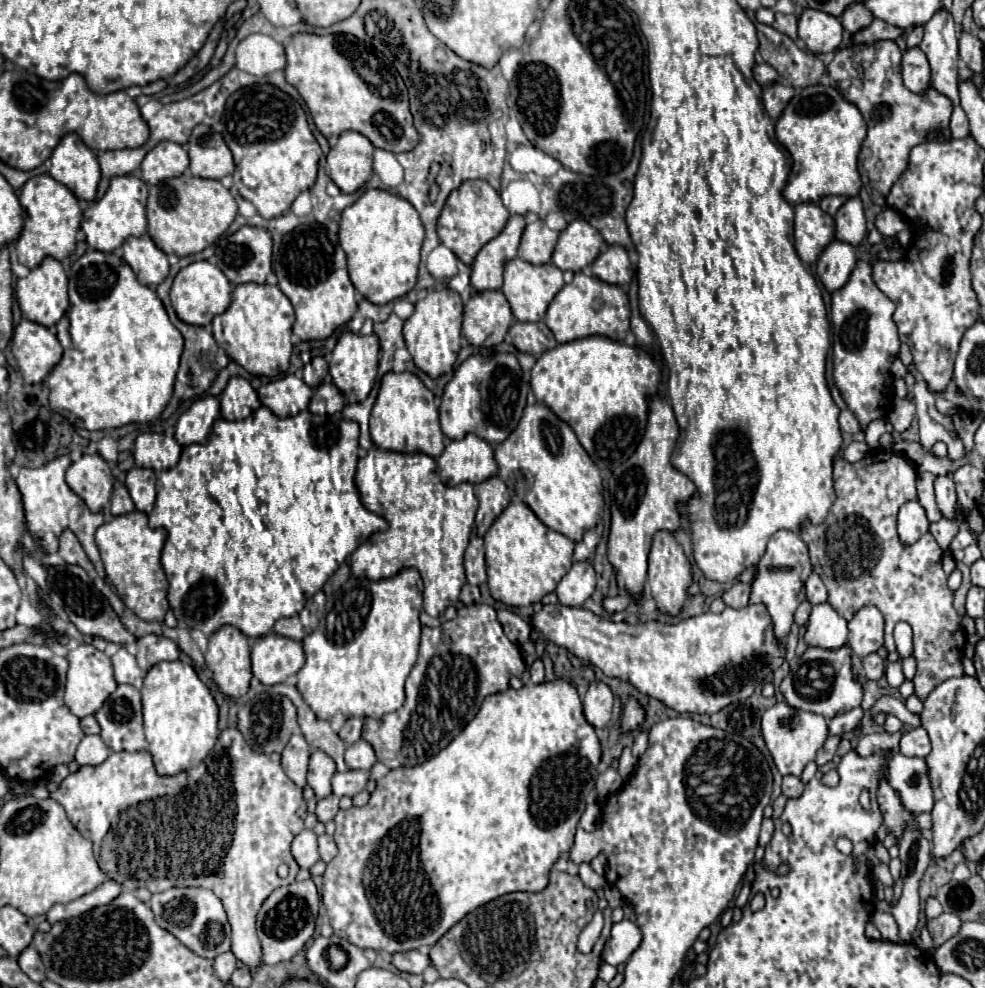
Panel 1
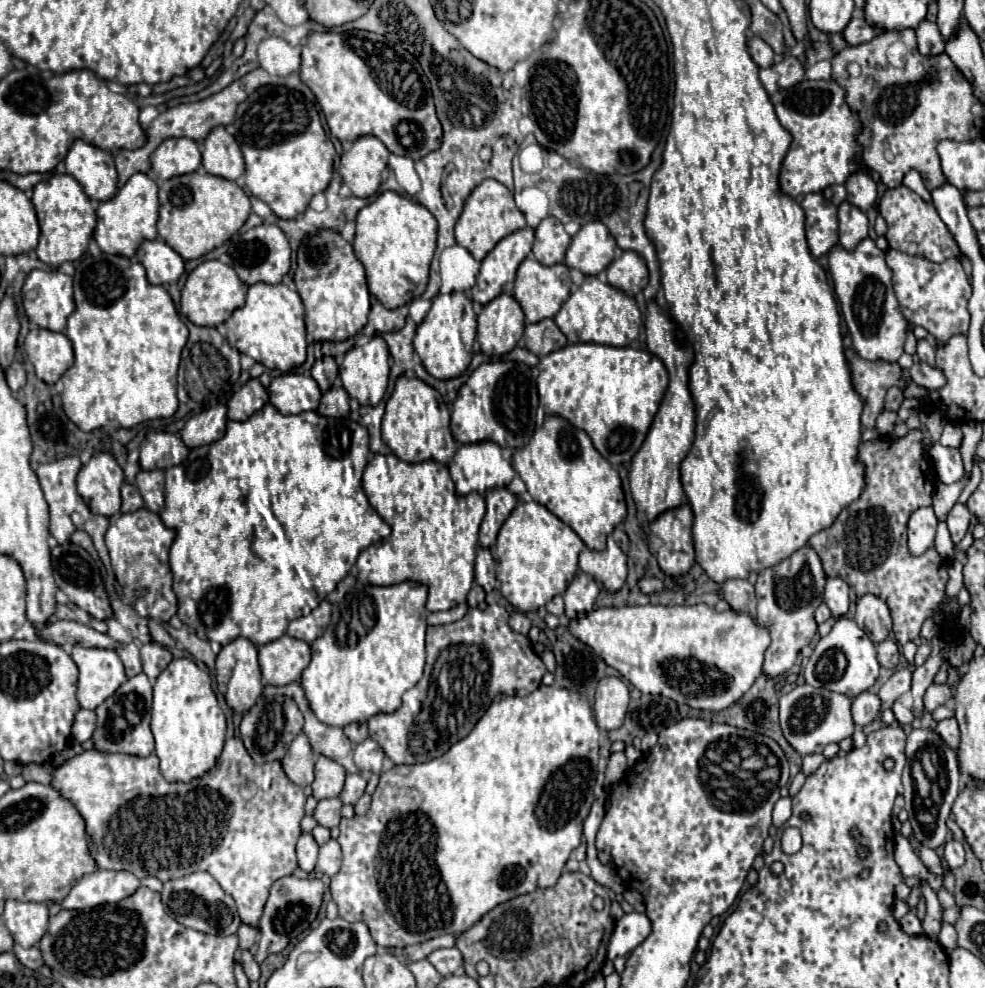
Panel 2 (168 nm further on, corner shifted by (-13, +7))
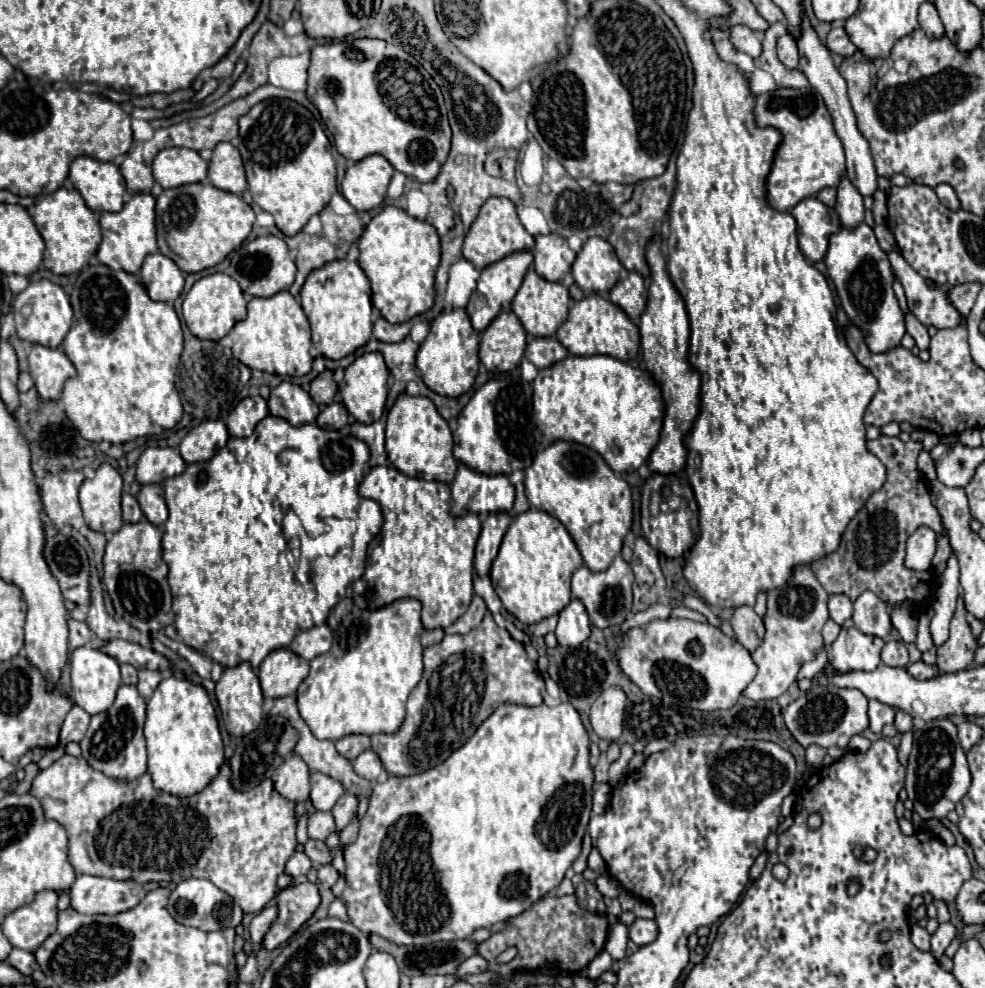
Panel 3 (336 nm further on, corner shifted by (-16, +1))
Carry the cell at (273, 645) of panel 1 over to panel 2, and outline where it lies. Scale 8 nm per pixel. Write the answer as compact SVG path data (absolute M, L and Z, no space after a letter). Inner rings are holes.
M281 636L269 644L263 644L259 650L259 666L267 684L283 686L299 682L301 672L309 666L311 648L303 640Z

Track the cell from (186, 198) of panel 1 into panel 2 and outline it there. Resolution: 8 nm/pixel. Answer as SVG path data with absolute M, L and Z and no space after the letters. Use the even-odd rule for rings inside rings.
M191 172L159 186L159 238L171 246L183 260L195 260L227 242L249 218L249 196L231 180L207 172Z

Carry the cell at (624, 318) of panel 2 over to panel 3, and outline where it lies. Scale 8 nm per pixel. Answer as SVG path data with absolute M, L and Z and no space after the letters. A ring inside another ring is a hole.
M588 294L582 300L574 302L568 312L566 322L558 328L556 338L566 346L566 350L574 356L592 356L592 354L608 354L612 358L620 358L622 362L634 360L640 350L640 330L626 316L622 308L602 298L600 294Z

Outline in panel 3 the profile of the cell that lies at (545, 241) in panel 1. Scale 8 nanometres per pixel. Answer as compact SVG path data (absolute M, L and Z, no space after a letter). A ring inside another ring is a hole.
M540 234L536 236L534 268L536 272L550 282L560 282L572 268L576 254L570 250L566 238L558 234Z

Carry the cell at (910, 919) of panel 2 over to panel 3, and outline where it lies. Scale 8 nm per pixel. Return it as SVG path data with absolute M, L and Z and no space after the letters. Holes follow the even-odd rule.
M914 924L912 926L912 942L920 950L930 950L930 934L926 932L926 928Z

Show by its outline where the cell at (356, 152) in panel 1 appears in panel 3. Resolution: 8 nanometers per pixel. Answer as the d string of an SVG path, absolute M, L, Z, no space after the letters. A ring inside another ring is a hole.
M370 154L346 168L340 188L356 210L372 210L384 202L392 174L394 168L384 156Z

